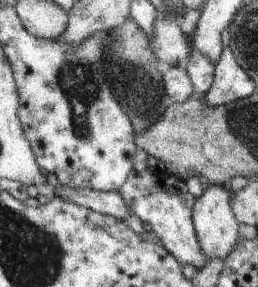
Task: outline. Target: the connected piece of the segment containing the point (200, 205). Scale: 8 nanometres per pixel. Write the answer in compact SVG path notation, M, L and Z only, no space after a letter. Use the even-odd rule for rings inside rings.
M208 185L201 197L198 197L193 204L193 225L201 251L207 262L213 259L223 259L233 249L239 237L239 223L233 215L232 196L227 186Z

